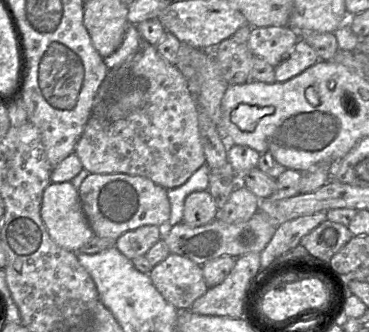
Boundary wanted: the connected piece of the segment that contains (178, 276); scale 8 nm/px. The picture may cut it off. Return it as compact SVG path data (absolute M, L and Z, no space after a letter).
M170 253L165 260L152 267L148 276L165 301L178 311L189 309L194 301L204 295L208 289L201 266L176 254Z

